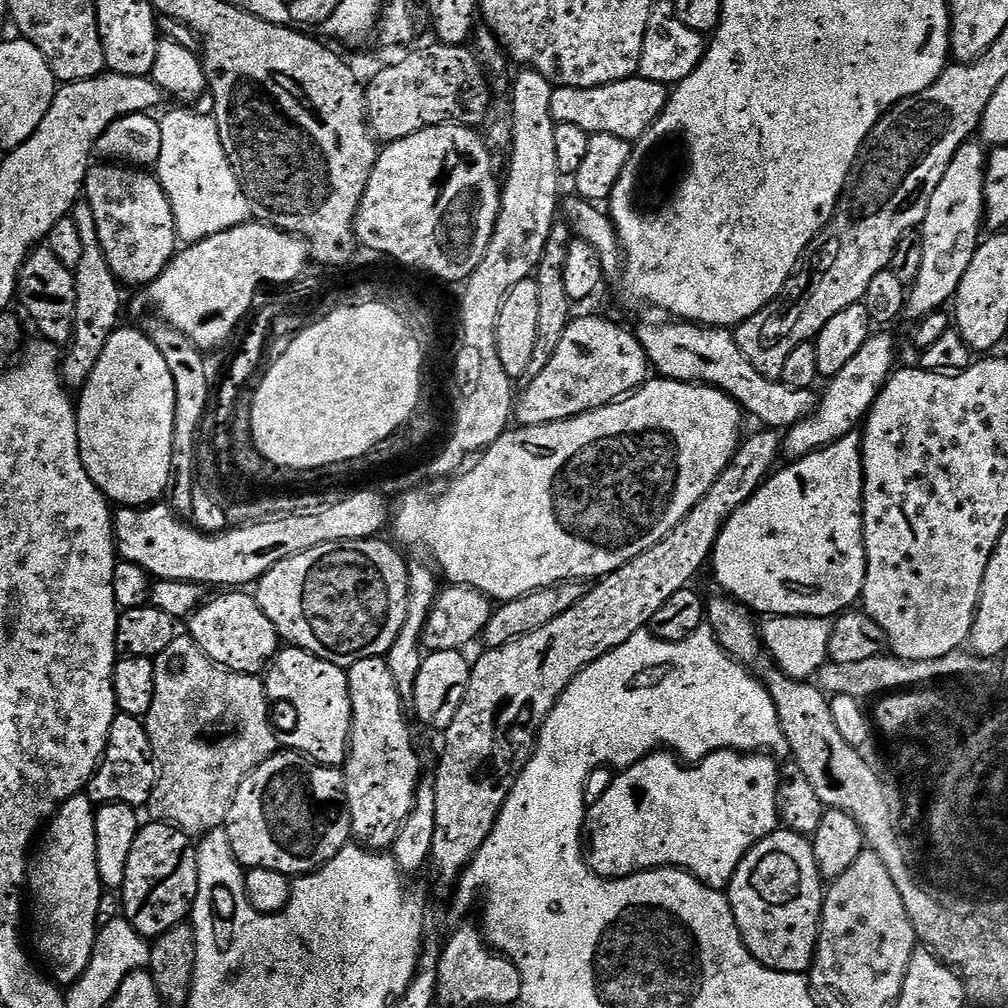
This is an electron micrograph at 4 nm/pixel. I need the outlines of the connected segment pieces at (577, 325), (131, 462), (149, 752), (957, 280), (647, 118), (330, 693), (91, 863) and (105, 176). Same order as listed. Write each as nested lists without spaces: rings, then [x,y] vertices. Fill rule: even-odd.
[[[577,315],[566,326],[566,334],[562,334],[546,370],[531,377],[524,393],[519,393],[514,404],[515,423],[533,428],[592,412],[635,392],[649,376],[648,356],[633,333],[631,336],[614,321],[600,316]]]
[[[121,326],[116,333],[106,342],[106,350],[102,350],[102,358],[98,358],[98,366],[94,366],[94,374],[86,382],[86,386],[79,393],[78,407],[76,410],[76,421],[78,422],[78,442],[80,443],[80,457],[94,482],[108,497],[113,505],[126,508],[143,508],[151,506],[161,499],[160,496],[169,491],[173,481],[173,464],[171,462],[172,451],[174,450],[174,424],[175,424],[175,384],[171,377],[170,368],[158,348],[154,346],[147,331],[139,332],[136,328]]]
[[[117,715],[108,735],[108,747],[104,750],[104,758],[90,785],[101,801],[119,802],[133,806],[147,805],[158,779],[158,757],[152,747],[148,730],[143,719],[135,716]]]
[[[976,142],[963,144],[958,154],[954,154],[946,174],[942,174],[942,182],[938,182],[934,198],[930,198],[930,206],[926,210],[926,218],[922,225],[924,238],[922,270],[909,287],[908,304],[904,308],[904,316],[913,322],[919,322],[930,313],[943,309],[944,303],[947,300],[949,303],[955,297],[962,282],[962,274],[966,274],[970,258],[974,258],[976,249],[980,247],[982,239],[980,224],[982,228],[986,220],[984,206],[986,152],[983,150],[985,151]]]
[[[637,74],[628,80],[619,80],[597,88],[556,88],[552,93],[550,110],[557,124],[582,126],[582,130],[594,136],[614,134],[614,138],[634,142],[663,117],[669,95],[667,83],[646,80]]]
[[[288,646],[277,655],[266,672],[266,687],[269,701],[281,700],[296,711],[296,729],[283,733],[282,744],[285,749],[301,753],[317,764],[329,766],[343,765],[346,759],[348,743],[352,734],[352,702],[348,689],[348,673],[336,664],[326,662],[304,648]]]
[[[81,794],[67,800],[63,806],[60,807],[59,812],[52,817],[50,823],[46,828],[46,835],[43,837],[44,849],[40,852],[40,857],[35,857],[34,863],[30,868],[30,889],[32,888],[32,900],[36,904],[40,904],[40,952],[44,955],[46,963],[52,967],[50,976],[57,985],[71,986],[79,980],[81,974],[88,968],[88,963],[92,957],[92,951],[96,945],[96,934],[98,931],[98,923],[96,919],[100,916],[100,892],[102,893],[102,885],[100,883],[100,875],[98,874],[98,858],[96,857],[96,814],[94,811],[94,804],[87,800],[87,795]]]
[[[96,162],[88,169],[82,192],[90,210],[94,210],[98,240],[117,280],[124,286],[154,283],[168,269],[168,263],[178,251],[174,210],[160,179],[151,171],[135,166]]]

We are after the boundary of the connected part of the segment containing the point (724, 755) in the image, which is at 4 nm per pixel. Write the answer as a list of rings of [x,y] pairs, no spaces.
[[[657,750],[651,755],[645,756],[637,764],[623,769],[613,779],[610,790],[598,798],[598,802],[587,809],[588,817],[583,817],[582,828],[586,833],[586,863],[597,876],[603,876],[605,880],[622,880],[626,876],[636,876],[639,872],[650,872],[653,868],[679,868],[685,872],[691,872],[696,879],[703,884],[717,890],[727,889],[732,875],[738,870],[742,858],[760,840],[765,840],[771,832],[777,831],[781,823],[780,818],[780,777],[781,765],[776,765],[768,754],[745,754],[738,751],[727,750],[710,753],[706,759],[696,763],[688,763],[668,750]]]

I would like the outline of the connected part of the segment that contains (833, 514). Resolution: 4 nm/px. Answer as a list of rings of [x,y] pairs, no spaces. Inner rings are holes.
[[[854,431],[849,436],[843,436],[835,440],[833,444],[827,444],[819,448],[817,452],[811,452],[808,456],[793,459],[784,469],[773,471],[768,479],[760,485],[760,488],[745,504],[732,515],[726,522],[726,526],[720,531],[718,542],[712,548],[710,557],[710,569],[716,575],[716,580],[721,584],[723,591],[733,600],[739,601],[752,609],[753,613],[764,616],[829,616],[835,618],[851,609],[852,604],[861,599],[866,578],[866,550],[864,549],[864,457],[860,454],[862,436],[859,431]]]

